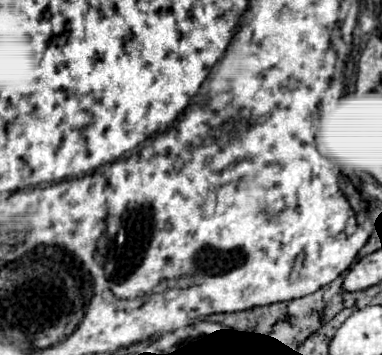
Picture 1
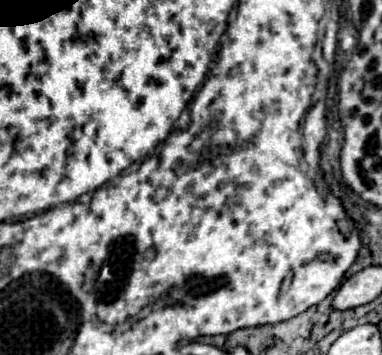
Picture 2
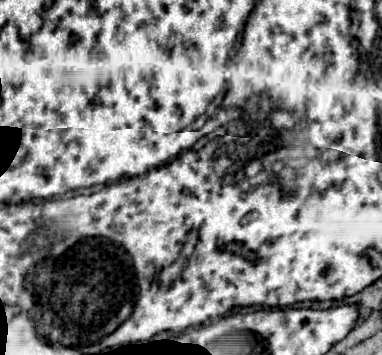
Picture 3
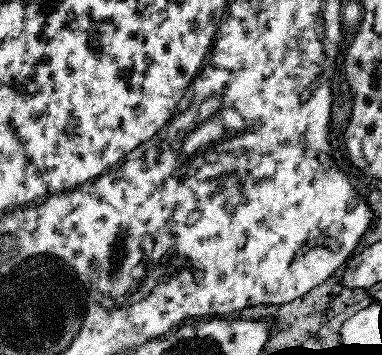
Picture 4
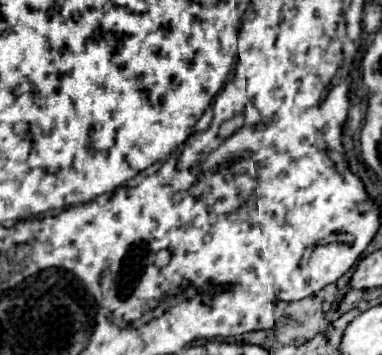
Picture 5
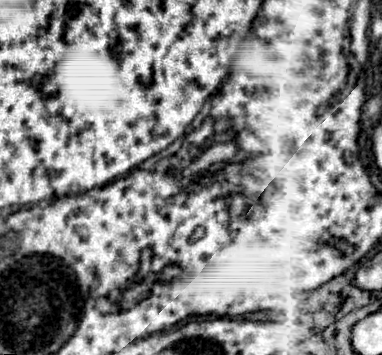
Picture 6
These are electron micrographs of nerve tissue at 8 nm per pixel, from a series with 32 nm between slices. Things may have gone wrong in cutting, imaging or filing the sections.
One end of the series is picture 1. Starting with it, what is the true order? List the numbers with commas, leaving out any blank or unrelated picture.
1, 2, 5, 4, 6, 3

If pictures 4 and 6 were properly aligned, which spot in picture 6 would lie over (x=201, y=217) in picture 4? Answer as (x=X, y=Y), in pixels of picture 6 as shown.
(x=204, y=234)

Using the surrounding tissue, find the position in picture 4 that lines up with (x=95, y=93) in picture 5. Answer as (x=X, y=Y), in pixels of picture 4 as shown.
(x=74, y=80)

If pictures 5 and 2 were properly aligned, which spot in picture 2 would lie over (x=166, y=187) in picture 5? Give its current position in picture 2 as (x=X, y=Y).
(x=148, y=186)

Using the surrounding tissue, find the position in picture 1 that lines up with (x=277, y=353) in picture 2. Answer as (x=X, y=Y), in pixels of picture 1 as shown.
(x=289, y=331)

